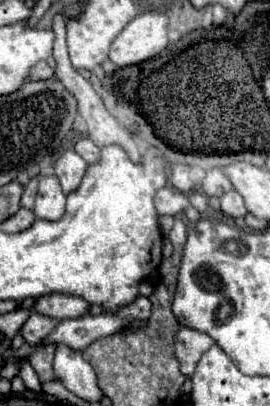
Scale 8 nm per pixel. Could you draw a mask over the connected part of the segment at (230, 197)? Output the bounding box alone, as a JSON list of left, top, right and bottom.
[220,190,246,218]

